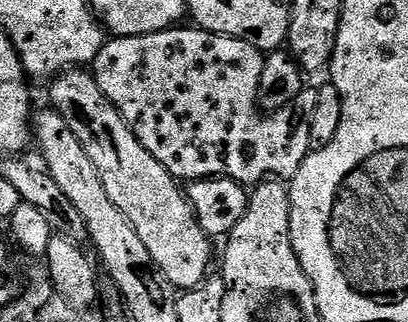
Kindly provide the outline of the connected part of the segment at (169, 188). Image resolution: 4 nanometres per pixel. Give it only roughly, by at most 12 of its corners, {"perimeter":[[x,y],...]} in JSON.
{"perimeter":[[90,70],[50,80],[101,173],[176,289],[212,270],[213,239],[180,180],[137,141]]}

